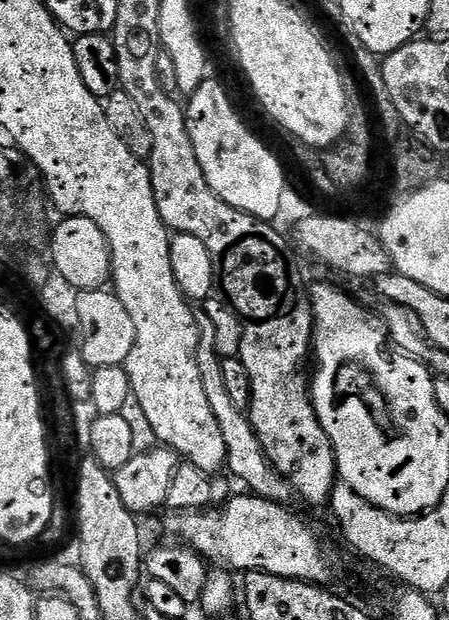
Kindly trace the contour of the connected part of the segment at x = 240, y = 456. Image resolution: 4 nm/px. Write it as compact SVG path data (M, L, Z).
M200 309L196 311L196 324L200 330L198 353L196 354L198 377L202 377L202 390L206 392L206 401L214 413L214 421L218 421L218 430L222 433L222 441L226 441L227 474L233 480L241 479L248 486L245 488L260 499L269 499L285 505L291 504L291 499L294 499L292 486L280 476L278 469L272 467L272 462L266 457L246 412L238 409L238 405L234 405L234 401L227 393L220 364L222 357L214 345L214 321L210 321L206 312Z

